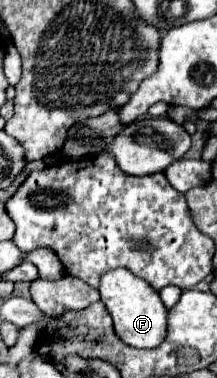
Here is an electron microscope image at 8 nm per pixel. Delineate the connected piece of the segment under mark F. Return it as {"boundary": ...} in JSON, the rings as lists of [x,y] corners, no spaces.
{"boundary":[[[127,268],[111,270],[101,276],[99,286],[101,302],[107,306],[109,314],[113,316],[115,334],[133,348],[155,348],[167,336],[167,308],[161,302],[159,292],[149,286],[149,282],[137,278]]]}

